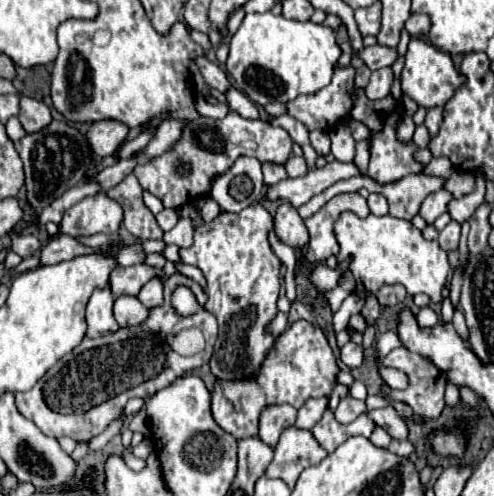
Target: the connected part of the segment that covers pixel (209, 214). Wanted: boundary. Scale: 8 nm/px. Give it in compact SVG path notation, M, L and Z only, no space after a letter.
M207 199L207 203L201 209L201 217L203 217L205 223L209 223L209 221L213 221L219 215L219 211L221 211L221 207L213 199Z

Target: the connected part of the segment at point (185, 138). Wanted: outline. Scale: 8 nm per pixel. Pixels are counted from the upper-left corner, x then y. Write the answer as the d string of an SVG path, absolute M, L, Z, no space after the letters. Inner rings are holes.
M231 111L225 119L215 121L209 117L199 117L189 121L183 129L179 141L165 151L161 157L147 161L145 165L137 165L133 169L141 187L151 191L155 197L163 201L163 207L183 207L185 203L193 203L199 197L207 195L211 189L209 177L215 173L225 173L237 157L251 155L259 161L285 163L291 155L293 141L289 133L281 127L273 127L261 119L243 119L239 113ZM187 165L189 173L179 173L179 167Z

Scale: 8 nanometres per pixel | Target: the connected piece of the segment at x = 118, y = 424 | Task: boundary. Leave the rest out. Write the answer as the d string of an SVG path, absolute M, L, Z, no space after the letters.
M125 413L121 415L121 417L117 417L101 435L97 435L97 437L93 437L91 441L89 441L89 449L91 451L99 451L99 449L103 449L115 435L117 435L117 431L121 431L121 427L123 427L123 421L125 421Z

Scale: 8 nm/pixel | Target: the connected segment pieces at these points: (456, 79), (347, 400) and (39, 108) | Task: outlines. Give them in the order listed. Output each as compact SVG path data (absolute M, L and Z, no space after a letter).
M411 39L405 55L405 67L401 71L401 87L403 93L409 95L417 105L421 107L443 107L459 87L465 85L465 75L459 73L453 65L453 59L449 53L443 53L441 49L421 41L421 39Z
M351 395L343 397L335 409L335 419L339 423L351 423L355 421L361 413L365 413L365 401L357 401Z
M19 95L21 101L21 111L19 111L19 121L25 129L25 133L35 133L41 131L51 123L51 111L43 101Z

